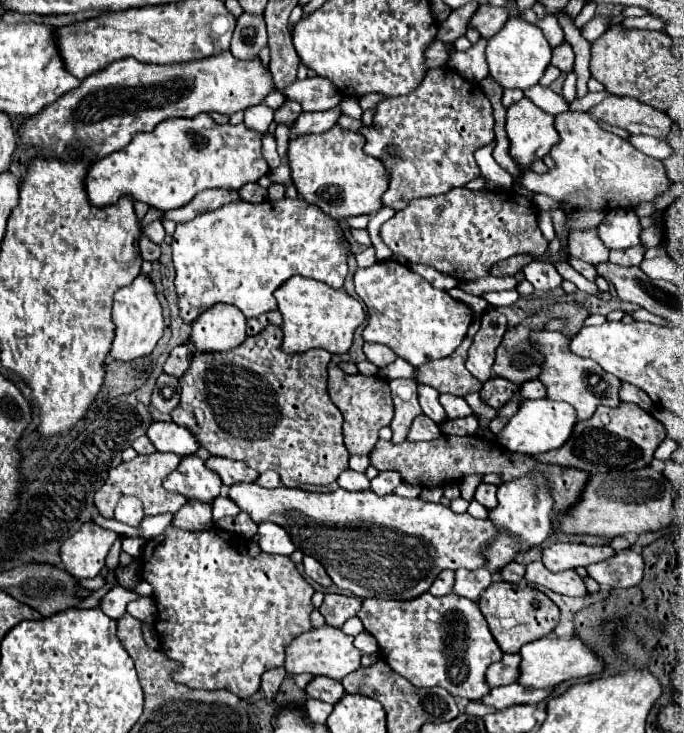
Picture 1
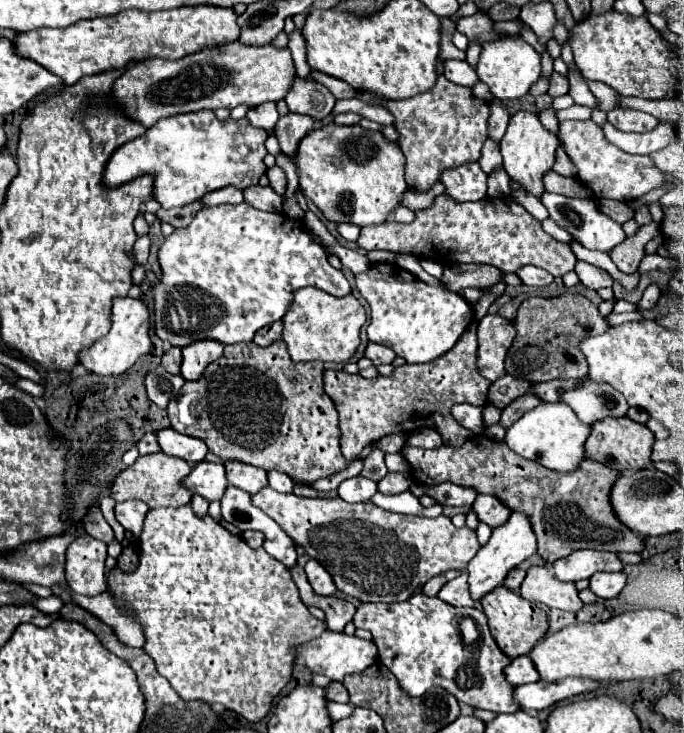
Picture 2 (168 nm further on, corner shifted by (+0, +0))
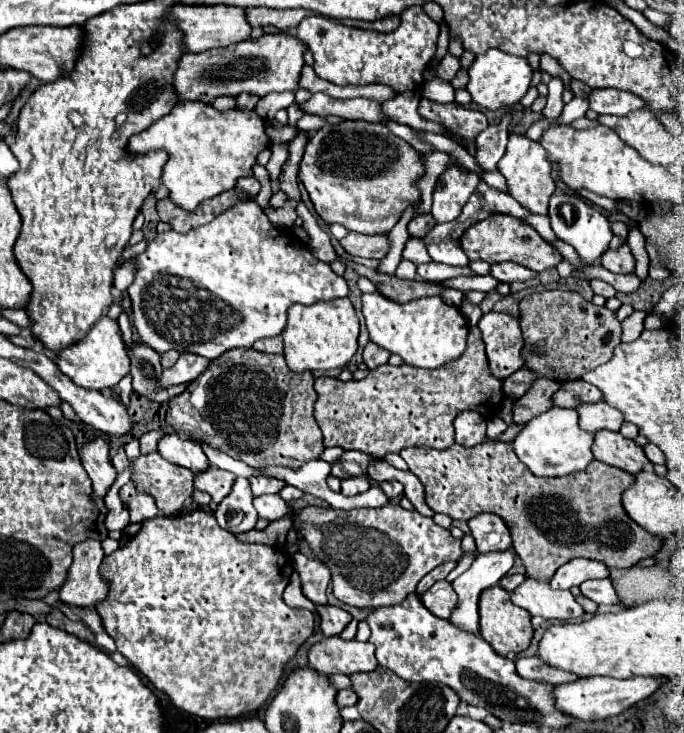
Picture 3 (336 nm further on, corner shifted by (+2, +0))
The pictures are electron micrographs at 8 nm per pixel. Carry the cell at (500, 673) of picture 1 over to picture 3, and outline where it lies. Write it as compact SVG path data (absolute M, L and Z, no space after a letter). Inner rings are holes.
M521 657L521 659L517 659L517 673L523 679L541 681L541 683L553 683L553 685L577 679L577 675L571 675L567 671L547 667L547 663L543 663L539 657Z

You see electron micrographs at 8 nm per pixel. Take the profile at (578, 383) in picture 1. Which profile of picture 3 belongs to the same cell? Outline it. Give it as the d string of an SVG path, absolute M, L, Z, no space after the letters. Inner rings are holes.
M605 401L581 403L577 407L577 413L579 413L579 427L589 433L595 433L599 429L619 431L623 423L623 413Z

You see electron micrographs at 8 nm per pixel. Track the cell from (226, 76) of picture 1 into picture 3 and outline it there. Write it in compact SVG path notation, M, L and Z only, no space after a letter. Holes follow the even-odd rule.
M269 33L259 39L245 39L237 45L211 49L205 53L183 53L177 61L177 71L173 75L173 93L183 101L203 101L213 103L213 99L227 95L237 97L241 93L251 93L265 97L267 93L295 91L299 85L299 75L303 67L305 45L291 33Z

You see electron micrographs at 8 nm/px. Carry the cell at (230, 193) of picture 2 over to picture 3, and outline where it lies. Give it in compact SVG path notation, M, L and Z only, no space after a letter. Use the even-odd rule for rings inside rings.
M243 177L243 179L237 181L235 189L241 191L241 193L245 193L245 195L249 195L249 197L255 197L259 193L261 185L259 185L259 181L255 177Z

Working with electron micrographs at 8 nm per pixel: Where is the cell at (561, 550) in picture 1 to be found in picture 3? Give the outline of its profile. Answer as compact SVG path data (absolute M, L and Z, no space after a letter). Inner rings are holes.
M579 557L561 565L551 577L549 585L553 589L571 589L573 585L581 585L587 579L603 579L603 577L609 577L609 567L603 561Z

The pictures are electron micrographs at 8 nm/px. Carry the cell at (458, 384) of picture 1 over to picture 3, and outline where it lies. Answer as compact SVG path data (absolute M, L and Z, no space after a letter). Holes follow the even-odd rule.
M477 327L469 329L467 347L459 359L437 369L413 365L381 365L361 381L341 381L337 377L319 377L315 381L319 395L315 419L323 431L325 447L343 447L371 453L379 459L385 453L399 453L405 447L449 449L453 439L453 419L459 411L479 411L491 417L503 401L501 381L487 367L483 339Z

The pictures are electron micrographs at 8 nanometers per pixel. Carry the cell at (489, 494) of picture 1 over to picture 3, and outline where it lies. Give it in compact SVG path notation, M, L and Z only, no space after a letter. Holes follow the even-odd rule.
M479 513L469 521L469 529L475 537L479 553L503 551L511 547L511 533L499 515Z

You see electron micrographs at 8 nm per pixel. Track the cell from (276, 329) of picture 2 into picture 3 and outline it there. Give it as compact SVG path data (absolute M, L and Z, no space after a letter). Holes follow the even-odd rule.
M281 335L269 337L269 339L259 339L259 341L255 341L253 347L263 353L283 353L283 339L281 339Z

